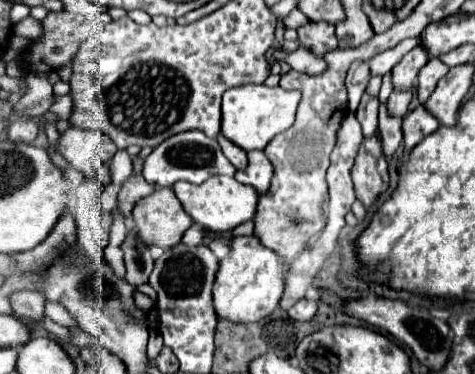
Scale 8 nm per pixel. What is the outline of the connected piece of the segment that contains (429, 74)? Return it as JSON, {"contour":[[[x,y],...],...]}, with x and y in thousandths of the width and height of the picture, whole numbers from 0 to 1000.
{"contour":[[[909,152],[897,168],[897,179],[884,184],[884,195],[880,195],[880,265],[884,265],[884,275],[901,270],[901,259],[918,238],[918,222],[939,201],[939,190],[943,190],[943,179],[922,152]]]}

